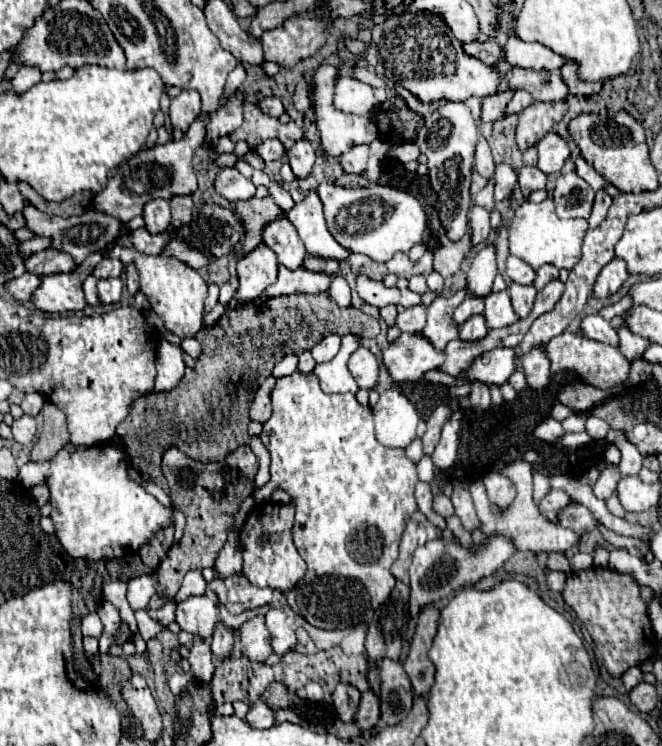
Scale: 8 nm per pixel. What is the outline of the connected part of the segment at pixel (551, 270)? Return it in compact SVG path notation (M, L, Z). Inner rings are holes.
M542 265L538 271L536 271L536 281L534 281L534 287L540 291L544 289L544 285L552 279L558 279L558 269L554 265Z

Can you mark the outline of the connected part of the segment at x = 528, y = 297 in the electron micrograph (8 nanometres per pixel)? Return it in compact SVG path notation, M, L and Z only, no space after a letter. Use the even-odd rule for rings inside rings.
M512 283L510 285L510 297L512 297L512 305L514 305L514 313L524 319L532 305L534 305L534 299L536 299L536 289L532 285L518 285L518 283Z

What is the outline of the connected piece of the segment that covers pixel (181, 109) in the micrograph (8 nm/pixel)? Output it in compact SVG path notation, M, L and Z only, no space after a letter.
M184 89L178 97L172 99L170 103L170 119L174 123L174 131L176 133L184 133L190 123L200 115L200 95L196 91L190 91L190 89Z

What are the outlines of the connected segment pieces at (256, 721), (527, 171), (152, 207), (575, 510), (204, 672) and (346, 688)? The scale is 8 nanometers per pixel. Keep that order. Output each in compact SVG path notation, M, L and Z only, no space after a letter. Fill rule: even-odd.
M256 701L250 705L246 721L256 729L268 729L274 725L274 711L264 701Z
M522 167L518 173L518 183L524 195L536 189L546 189L546 173L542 173L538 167Z
M152 199L144 205L144 221L150 233L162 233L170 227L170 201L168 199Z
M570 503L570 505L566 505L566 507L558 513L556 525L568 527L568 529L572 529L572 531L584 535L584 533L590 533L592 529L596 529L598 521L596 521L596 517L592 515L592 511L586 509L584 505L574 505L574 503Z
M194 641L188 661L190 661L190 675L196 681L200 681L200 685L210 685L212 673L214 673L210 645L204 641Z
M338 683L334 693L332 693L332 699L334 699L334 709L340 715L340 719L342 721L352 721L356 711L358 711L360 691L356 687L352 687L352 685Z

